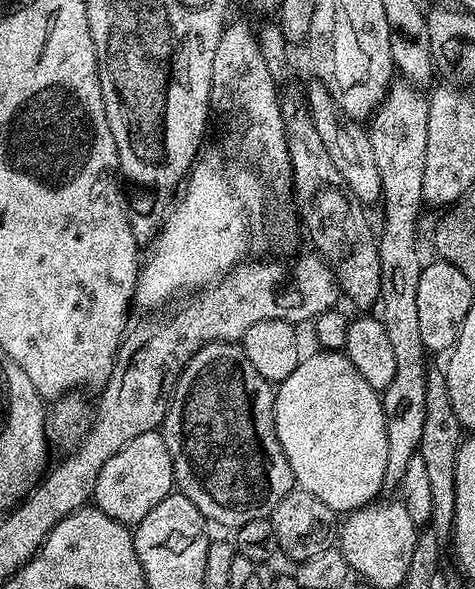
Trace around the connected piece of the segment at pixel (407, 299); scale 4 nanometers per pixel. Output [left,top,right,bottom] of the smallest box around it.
[368,78,428,493]

